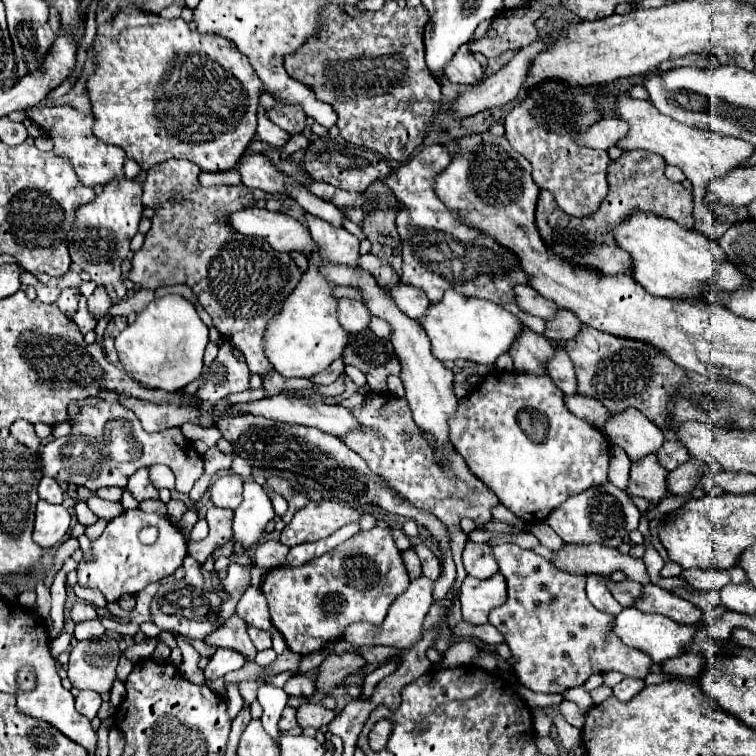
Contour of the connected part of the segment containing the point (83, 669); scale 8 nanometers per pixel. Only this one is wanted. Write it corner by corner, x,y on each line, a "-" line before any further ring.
106,634
78,642
68,660
68,678
72,686
100,694
110,692
112,682
116,680
118,654
118,640
108,638

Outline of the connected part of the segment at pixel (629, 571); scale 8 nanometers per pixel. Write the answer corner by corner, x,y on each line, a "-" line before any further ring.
564,544
554,552
550,560
558,570
572,574
604,574
610,576
614,570
624,570
630,580
640,584
650,584
646,566
642,560
630,554
620,554
618,550
608,550
608,546
592,544

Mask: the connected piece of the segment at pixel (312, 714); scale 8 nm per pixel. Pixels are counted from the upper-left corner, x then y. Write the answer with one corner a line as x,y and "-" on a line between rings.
302,702
302,706
298,708
298,724
302,728
322,728
326,724
330,724
336,718
336,712
326,708
322,702

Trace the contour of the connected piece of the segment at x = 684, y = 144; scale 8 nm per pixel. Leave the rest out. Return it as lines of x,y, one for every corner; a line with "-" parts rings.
622,94
616,98
614,112
616,116
620,116
620,120
628,122
630,126
628,134
620,138
616,146
622,150
642,148
642,150
660,154
666,160
666,164
678,166
686,174
686,178
694,184
694,202
698,204
704,204
702,200
706,194
706,186
712,178
742,166
742,162
754,154
754,146
750,142
744,142
734,136
722,136
712,130
700,130
700,128
690,128
686,124
678,124
676,120
660,114
652,106
652,102
636,100
628,94

